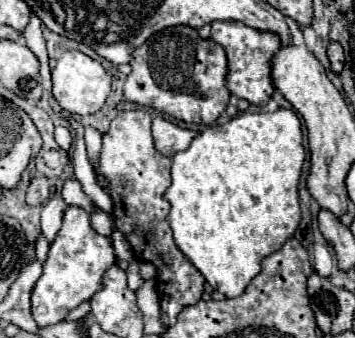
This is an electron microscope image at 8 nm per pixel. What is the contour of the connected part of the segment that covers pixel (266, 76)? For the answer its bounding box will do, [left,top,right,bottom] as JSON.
[211,21,281,105]

